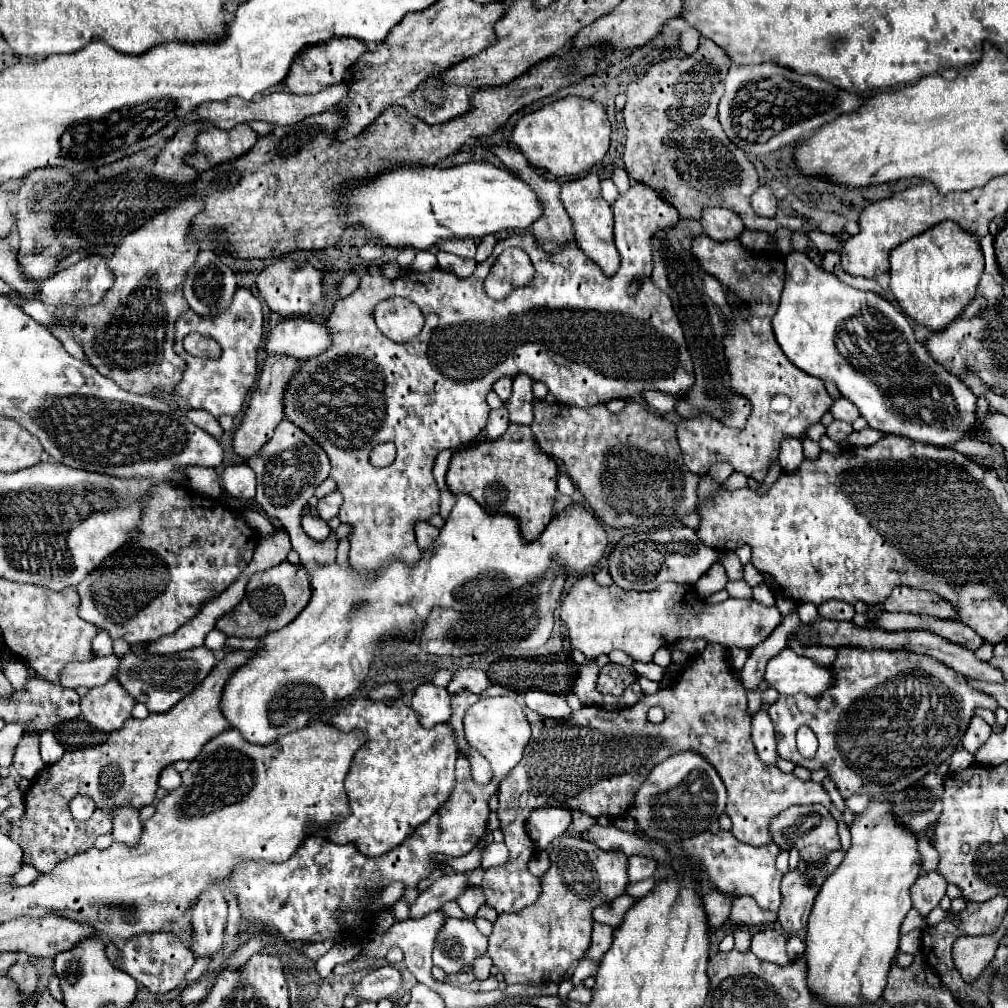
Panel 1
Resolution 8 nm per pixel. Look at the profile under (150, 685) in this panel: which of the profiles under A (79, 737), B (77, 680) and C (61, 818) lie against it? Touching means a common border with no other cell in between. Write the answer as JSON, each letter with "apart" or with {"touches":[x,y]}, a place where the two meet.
{"A":"apart","B":{"touches":[119,666]},"C":{"touches":[188,693]}}

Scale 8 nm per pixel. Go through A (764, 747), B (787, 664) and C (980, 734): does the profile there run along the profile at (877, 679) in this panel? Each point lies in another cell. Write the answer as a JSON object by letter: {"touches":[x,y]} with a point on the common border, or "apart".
{"A":{"touches":[770,718]},"B":{"touches":[810,695]},"C":{"touches":[965,730]}}

